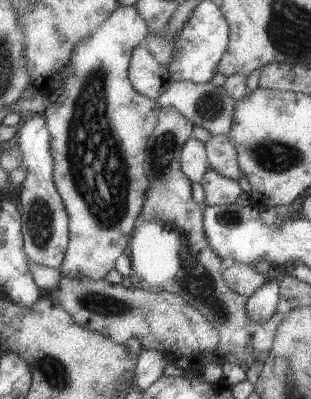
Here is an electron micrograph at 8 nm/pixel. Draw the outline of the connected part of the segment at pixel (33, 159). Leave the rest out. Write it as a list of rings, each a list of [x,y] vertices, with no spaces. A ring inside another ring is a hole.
[[[30,113],[29,119],[19,126],[17,134],[19,147],[24,154],[20,167],[27,172],[24,184],[16,193],[23,214],[25,249],[32,262],[60,270],[71,243],[71,220],[55,183],[55,158],[47,116]]]

